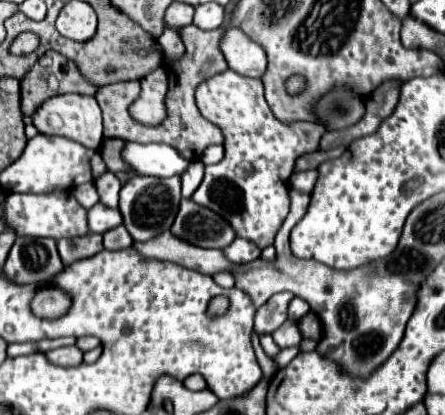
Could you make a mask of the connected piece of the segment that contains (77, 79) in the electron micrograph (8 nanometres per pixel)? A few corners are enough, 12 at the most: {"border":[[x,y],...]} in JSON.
{"border":[[45,52],[21,80],[21,110],[31,116],[57,94],[95,94],[77,66]]}

